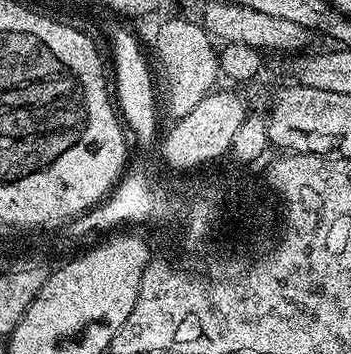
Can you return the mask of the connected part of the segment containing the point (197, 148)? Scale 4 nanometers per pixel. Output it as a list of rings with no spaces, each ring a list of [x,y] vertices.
[[[214,91],[212,93],[208,93],[207,96],[203,98],[199,102],[199,104],[195,107],[195,111],[191,111],[191,115],[183,115],[183,119],[179,119],[178,121],[173,121],[170,124],[170,129],[163,133],[163,141],[165,137],[165,161],[170,165],[170,170],[179,171],[175,169],[197,169],[200,165],[205,165],[208,161],[217,161],[221,156],[226,156],[229,153],[229,148],[231,147],[231,139],[235,139],[235,131],[239,131],[239,127],[243,124],[247,116],[247,110],[245,110],[245,101],[240,97],[237,93],[220,93],[220,91]]]

